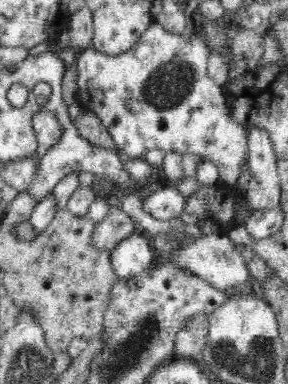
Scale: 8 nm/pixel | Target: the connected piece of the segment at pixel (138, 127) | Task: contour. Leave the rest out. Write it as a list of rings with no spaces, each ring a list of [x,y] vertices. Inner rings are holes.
[[[152,22],[132,48],[120,54],[106,54],[94,48],[83,50],[77,60],[78,102],[93,110],[110,129],[117,148],[130,159],[142,158],[150,150],[201,154],[220,171],[221,182],[233,186],[246,169],[248,129],[236,120],[227,105],[227,92],[210,76],[212,51],[201,36],[184,36],[168,32],[158,22]]]

